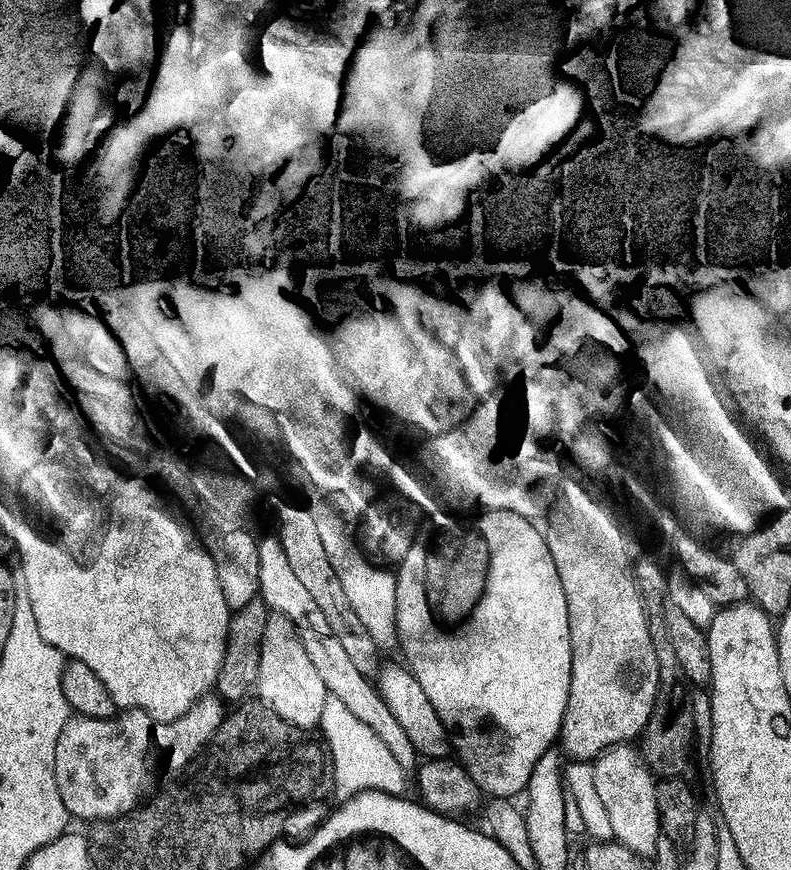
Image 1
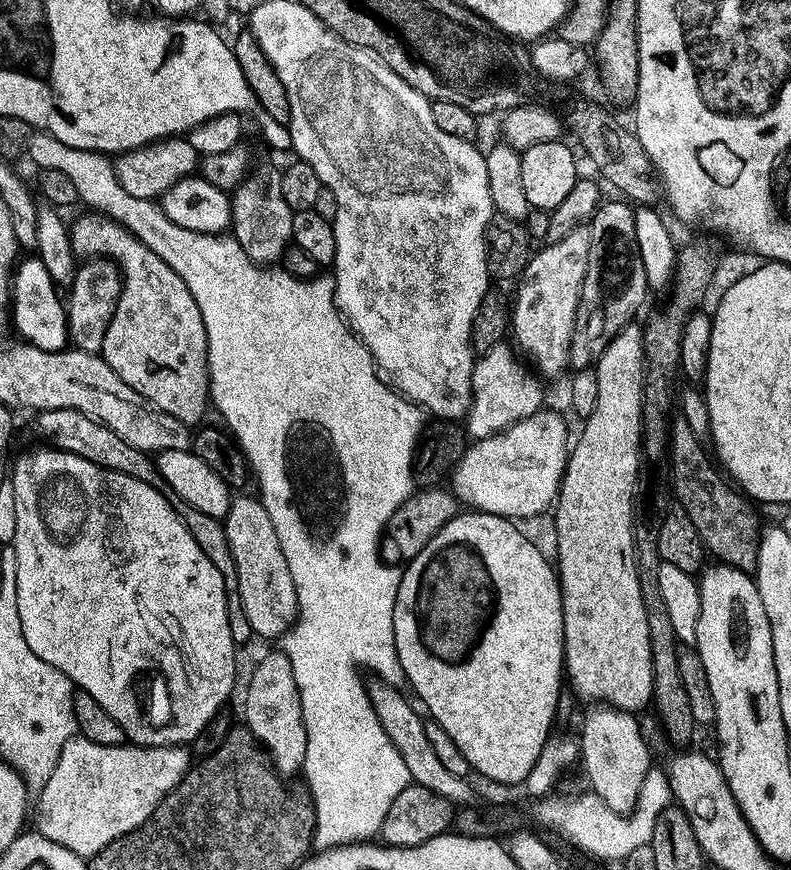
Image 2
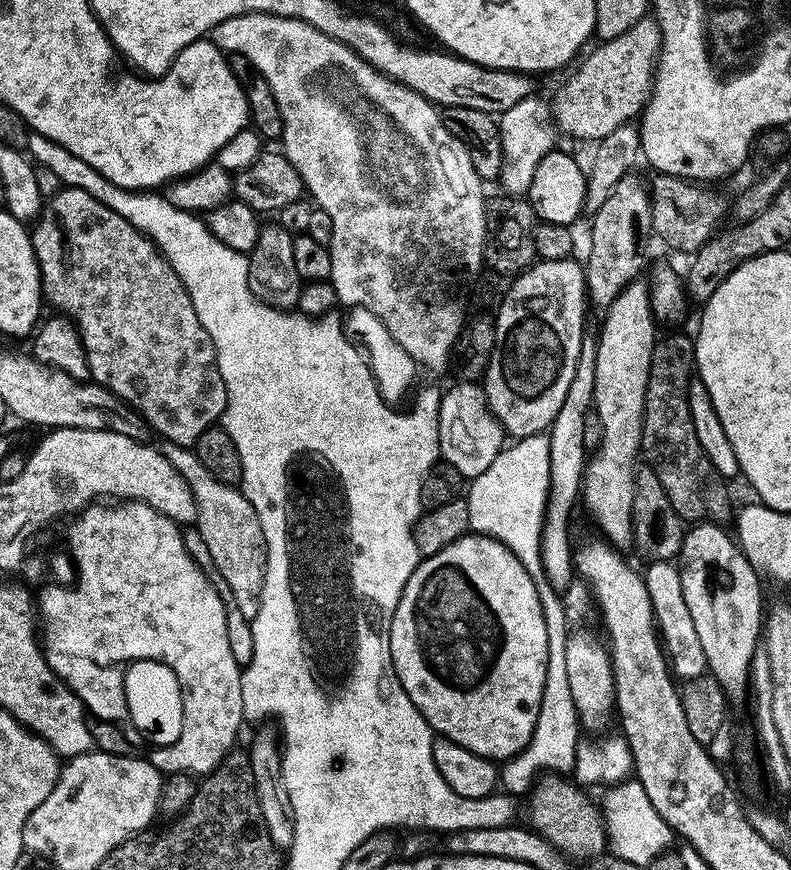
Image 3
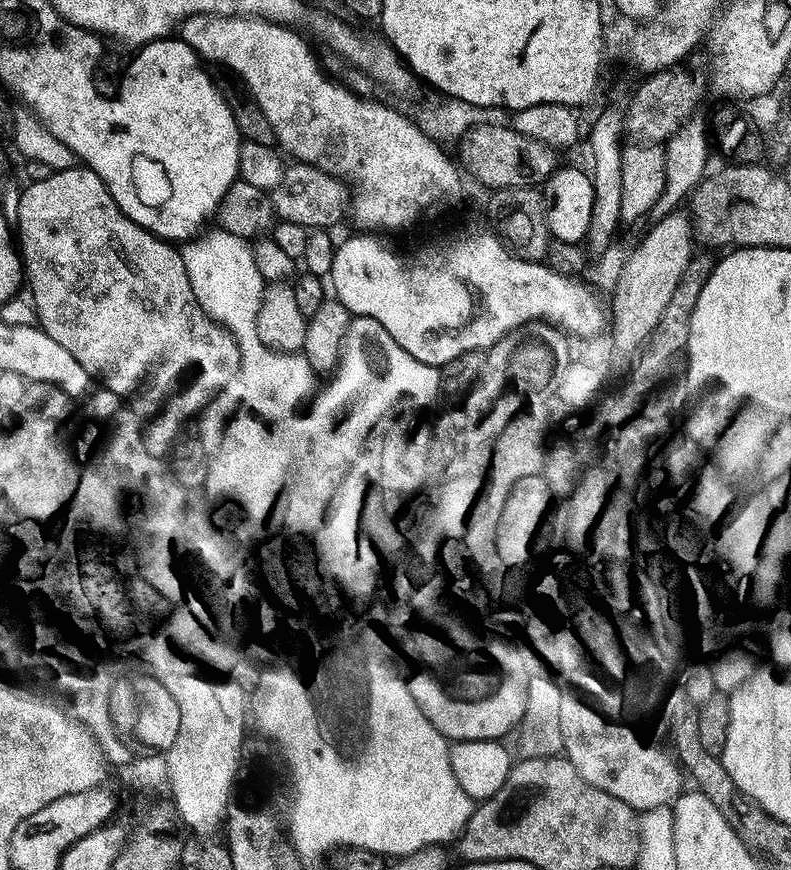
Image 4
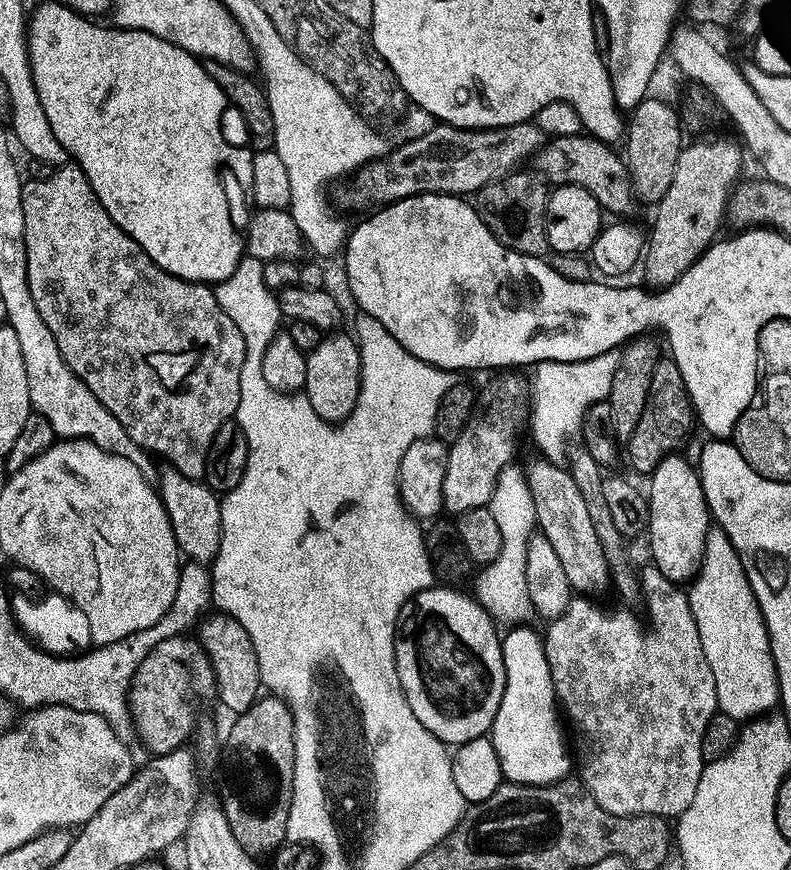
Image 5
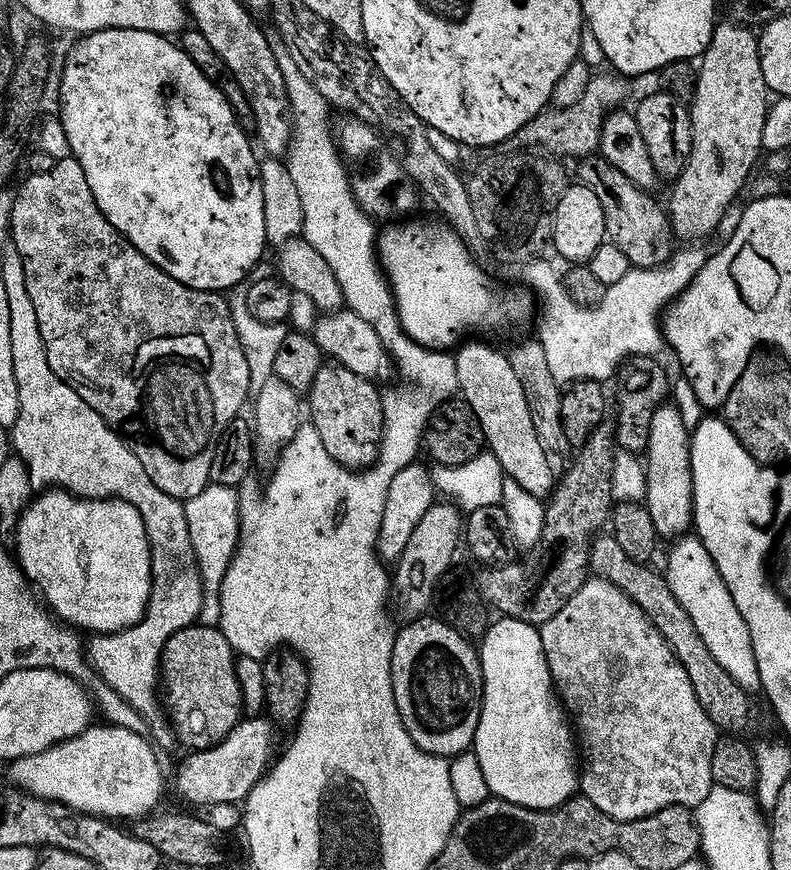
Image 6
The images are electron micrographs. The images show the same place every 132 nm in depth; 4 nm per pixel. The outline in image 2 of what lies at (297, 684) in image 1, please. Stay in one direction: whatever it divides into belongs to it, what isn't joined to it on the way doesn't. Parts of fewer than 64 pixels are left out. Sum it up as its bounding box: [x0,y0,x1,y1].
[242,650,307,778]

